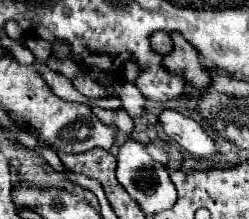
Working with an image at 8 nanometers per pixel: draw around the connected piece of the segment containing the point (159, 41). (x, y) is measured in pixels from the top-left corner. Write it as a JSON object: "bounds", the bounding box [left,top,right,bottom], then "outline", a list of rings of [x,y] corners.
{"bounds":[150,31,174,57],"outline":[[[164,31],[152,33],[150,43],[152,43],[152,49],[154,49],[158,55],[162,55],[162,57],[164,57],[164,55],[168,55],[168,53],[172,53],[172,49],[174,49],[174,43],[172,43],[170,35],[168,35],[168,33],[164,33]]]}

